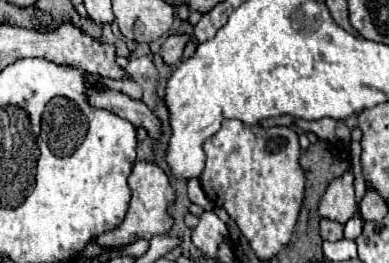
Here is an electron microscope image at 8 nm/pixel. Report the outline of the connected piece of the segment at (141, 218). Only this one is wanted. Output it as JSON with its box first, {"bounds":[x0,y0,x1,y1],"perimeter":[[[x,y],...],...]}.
{"bounds":[98,161,176,247],"perimeter":[[[136,161],[130,173],[130,189],[132,189],[132,201],[126,213],[126,219],[122,225],[118,225],[112,231],[106,231],[98,237],[98,245],[108,245],[108,247],[124,247],[130,245],[138,239],[152,239],[154,235],[166,235],[172,229],[172,215],[168,213],[170,205],[176,201],[176,191],[172,189],[168,175],[150,161]]]}

